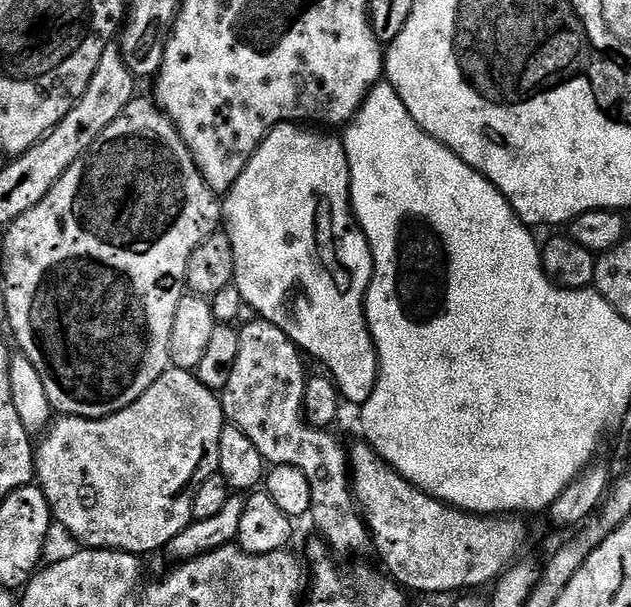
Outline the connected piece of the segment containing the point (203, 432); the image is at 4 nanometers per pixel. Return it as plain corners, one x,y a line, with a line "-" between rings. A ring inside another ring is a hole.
170,366
169,370
164,371
164,373
159,377
159,381
155,381
155,385
151,385
151,389
147,389
147,393
143,393
143,397
139,397
139,401
135,401
132,403
127,409
123,409
119,413
115,413
114,415
109,415
106,419
80,419
79,417
75,417
74,415
66,415
64,417
58,418
56,422
49,427
47,431
45,431
43,438
40,440
39,446
35,451
35,479
39,484
41,491
47,497
47,501
49,502
49,510
51,512
52,518
54,520
57,519
62,523
63,526
66,527
67,530
70,531
71,534
74,535
75,538
78,539
78,544
84,545
89,549
100,549
103,551
125,551
128,555
136,555
138,557
144,557
148,551
157,551
159,552
162,549
165,549
171,540
176,537
180,531
185,531
191,524
194,522
193,518
193,498
195,497
195,493
199,489
199,485
203,485
203,481
207,481
207,477
211,477
215,472
220,468
221,465
221,433
225,430
227,426
227,420
225,418
225,410
221,407
220,398
214,392
208,391
203,384
201,384
197,380
196,374
191,371
184,371
183,369
179,369
175,366

